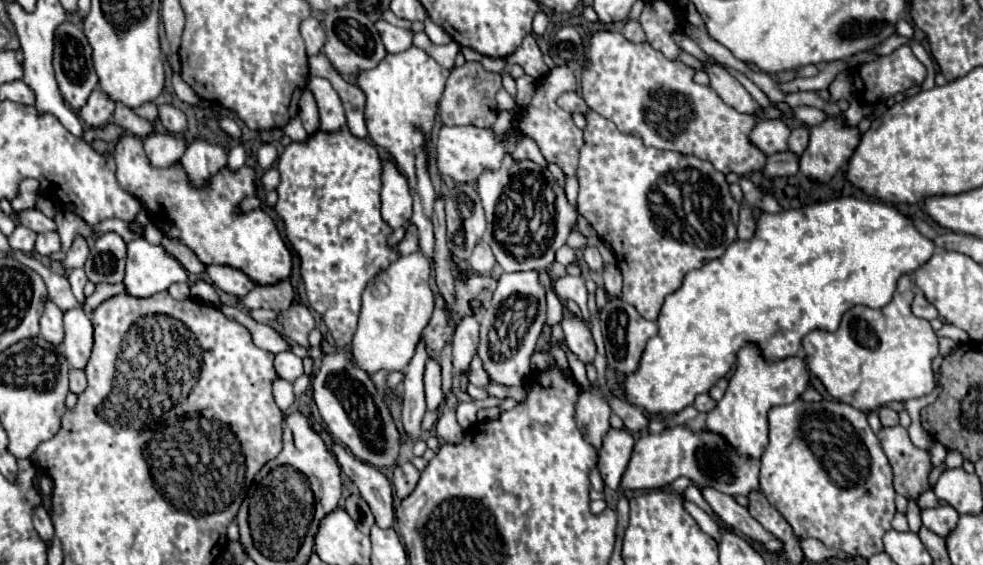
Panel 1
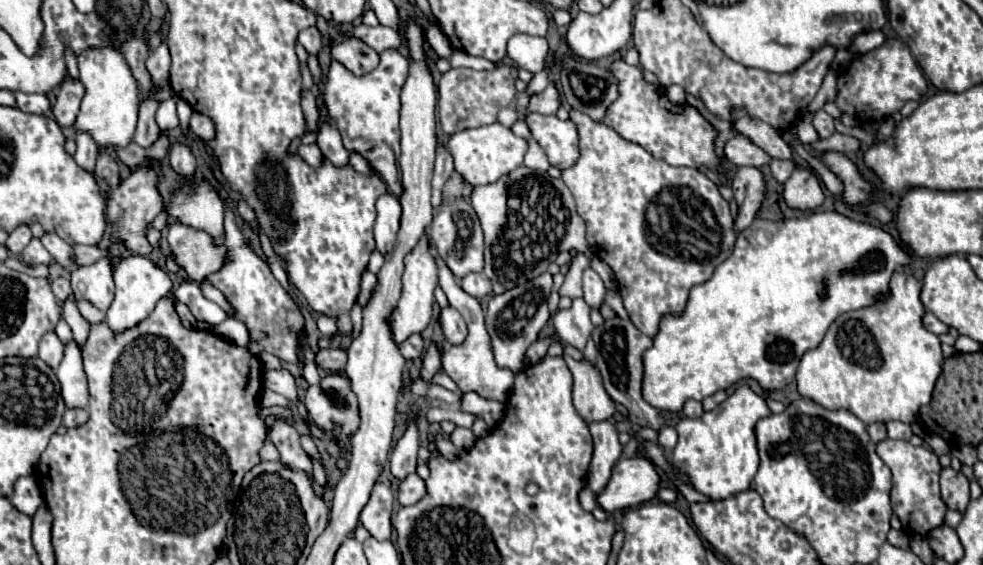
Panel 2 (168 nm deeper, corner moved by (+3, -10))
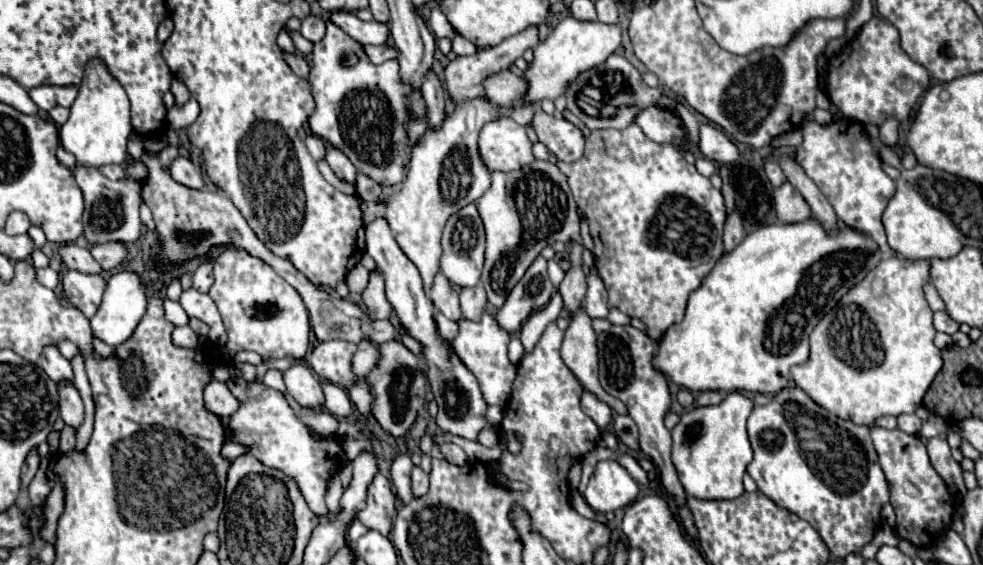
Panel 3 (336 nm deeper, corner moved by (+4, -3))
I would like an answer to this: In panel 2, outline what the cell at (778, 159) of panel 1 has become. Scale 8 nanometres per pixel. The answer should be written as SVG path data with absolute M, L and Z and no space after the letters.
M743 166L735 172L733 178L733 192L735 200L739 204L739 214L735 218L735 226L743 230L749 226L761 208L761 202L765 198L765 176L759 168Z

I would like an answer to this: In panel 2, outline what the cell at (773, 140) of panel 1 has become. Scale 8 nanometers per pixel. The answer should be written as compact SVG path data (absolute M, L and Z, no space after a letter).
M737 134L725 144L725 156L735 164L735 166L767 166L771 162L771 156L759 148L753 140L749 140L743 134Z

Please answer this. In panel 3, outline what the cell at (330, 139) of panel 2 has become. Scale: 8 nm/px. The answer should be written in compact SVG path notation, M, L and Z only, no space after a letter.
M328 145L328 149L326 149L326 161L328 161L328 165L332 167L332 171L336 173L336 177L340 181L350 183L350 185L356 183L358 171L356 171L356 167L352 167L352 163L348 161L348 157L342 151L336 151L334 147Z

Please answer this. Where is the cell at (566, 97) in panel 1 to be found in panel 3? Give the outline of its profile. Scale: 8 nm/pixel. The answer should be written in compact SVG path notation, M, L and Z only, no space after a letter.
M498 71L484 79L484 93L496 105L508 109L516 99L520 99L520 91L524 91L524 79L512 71Z

